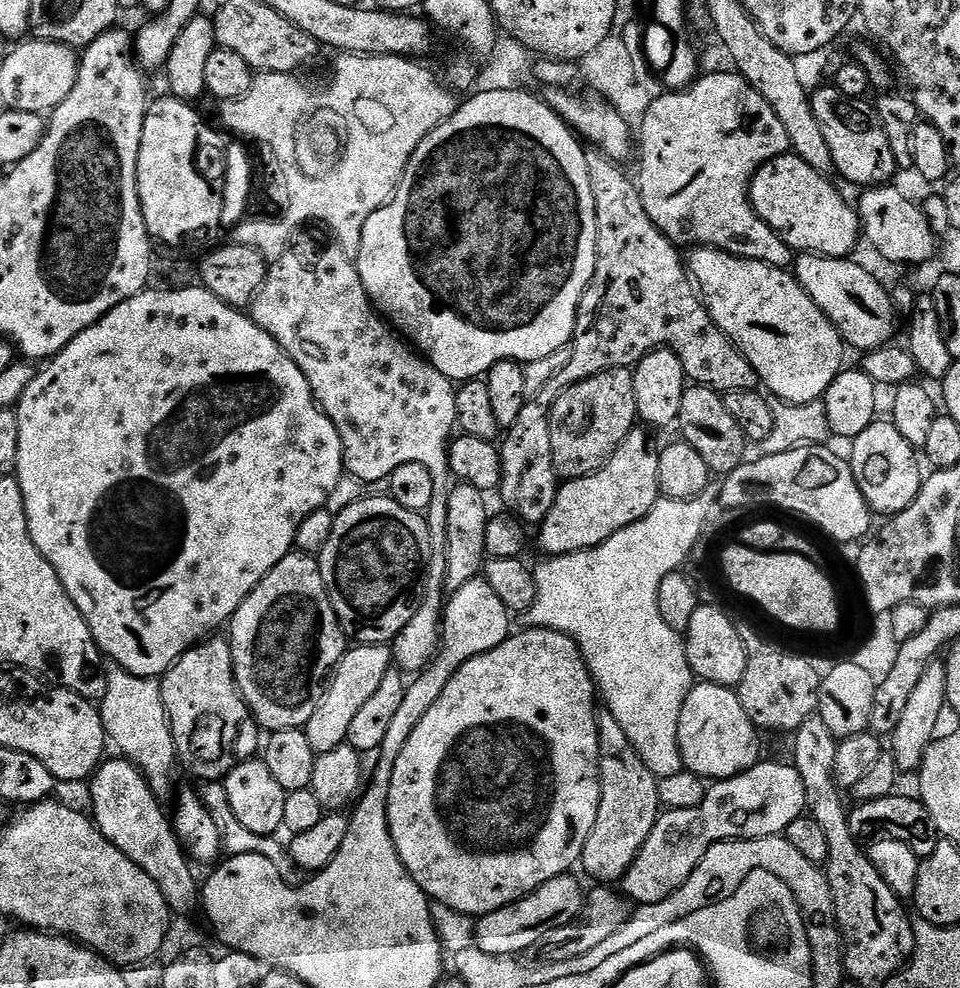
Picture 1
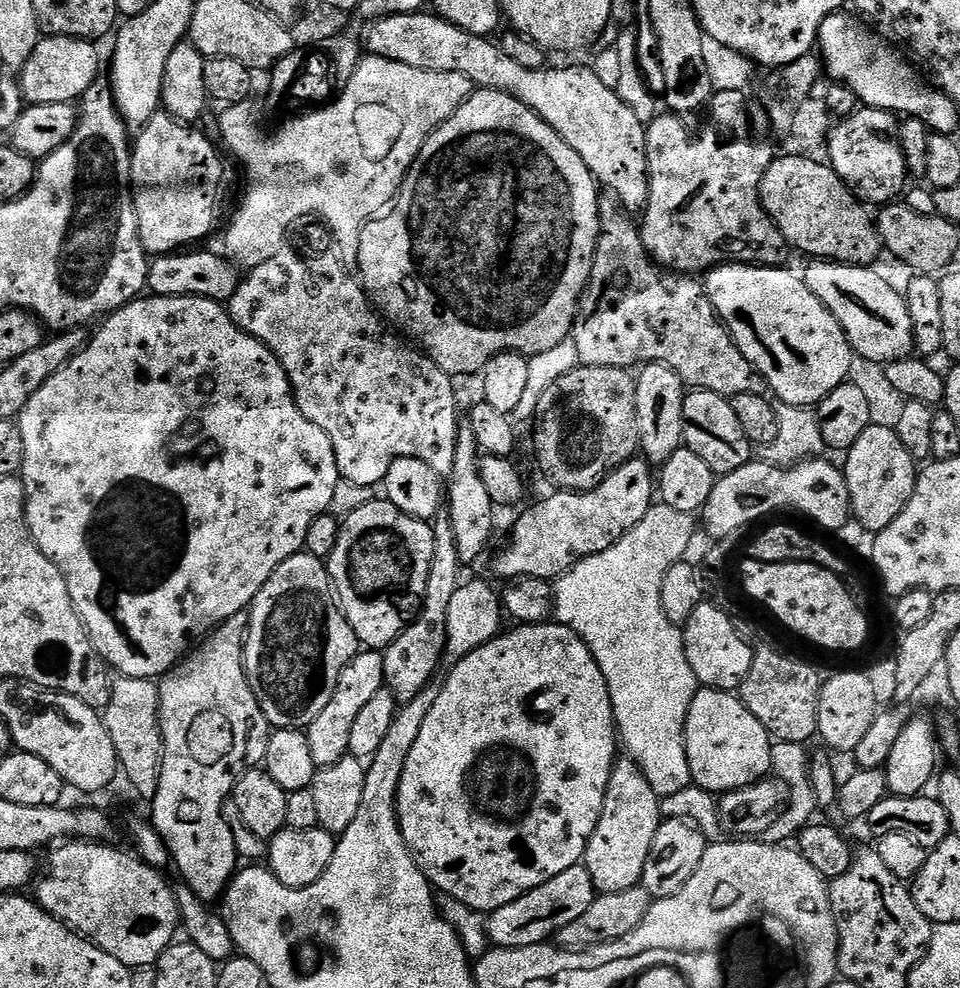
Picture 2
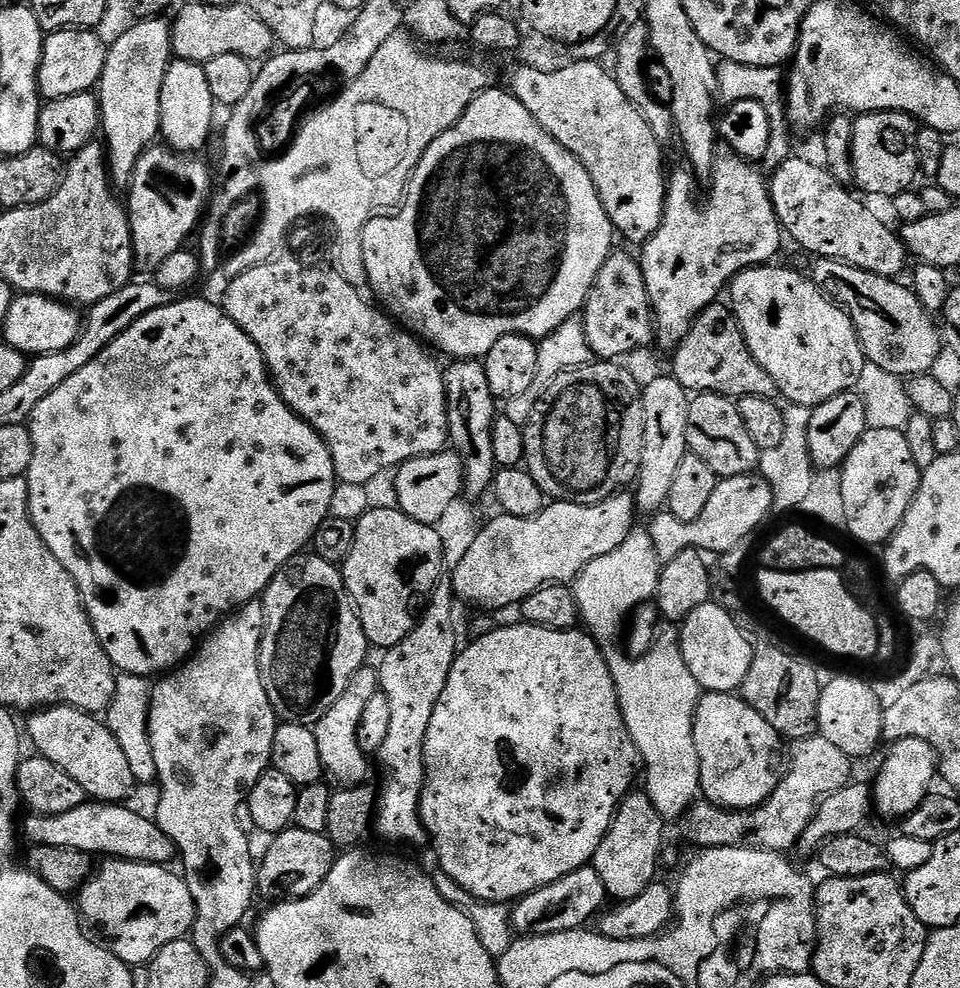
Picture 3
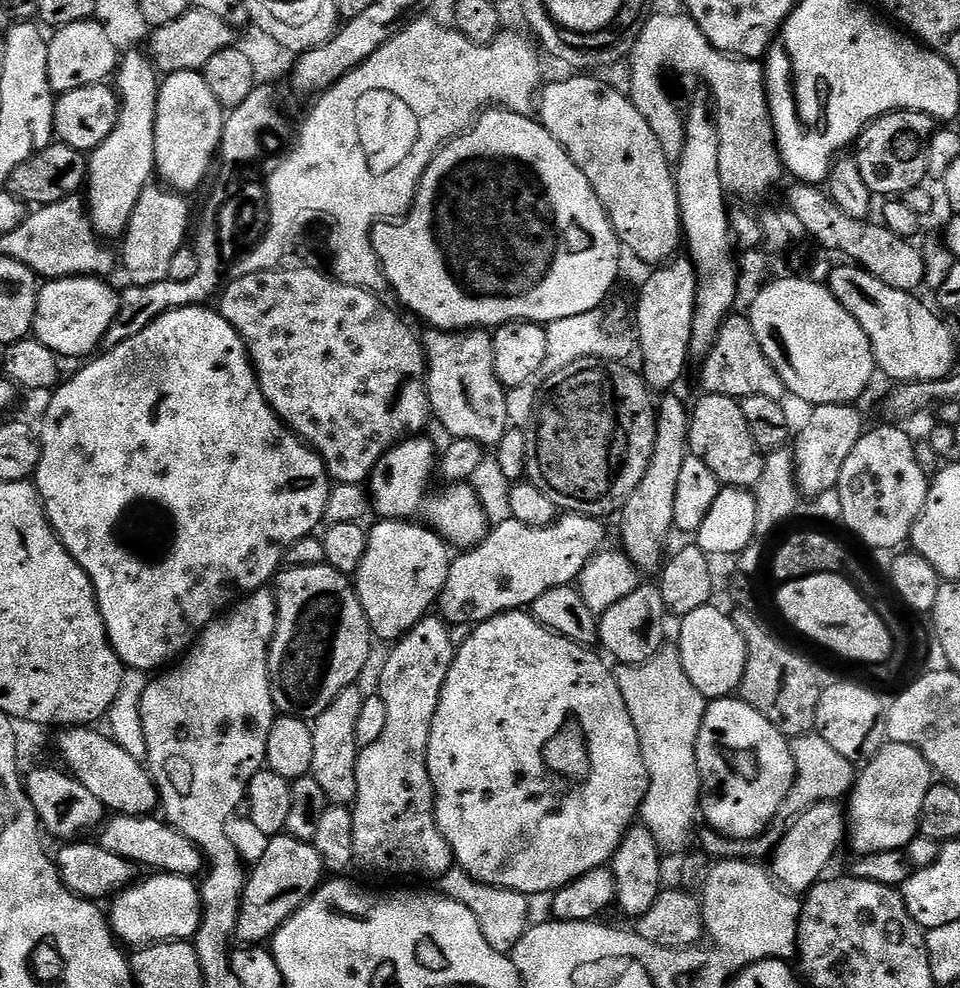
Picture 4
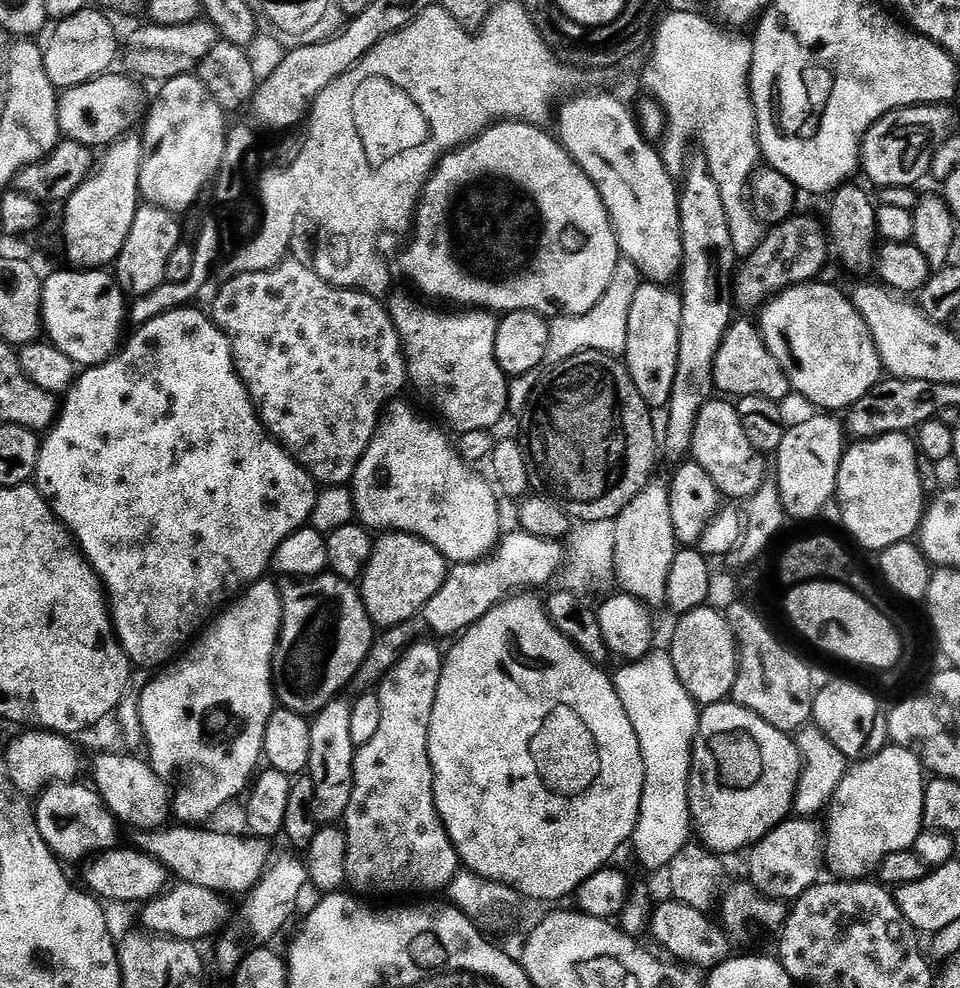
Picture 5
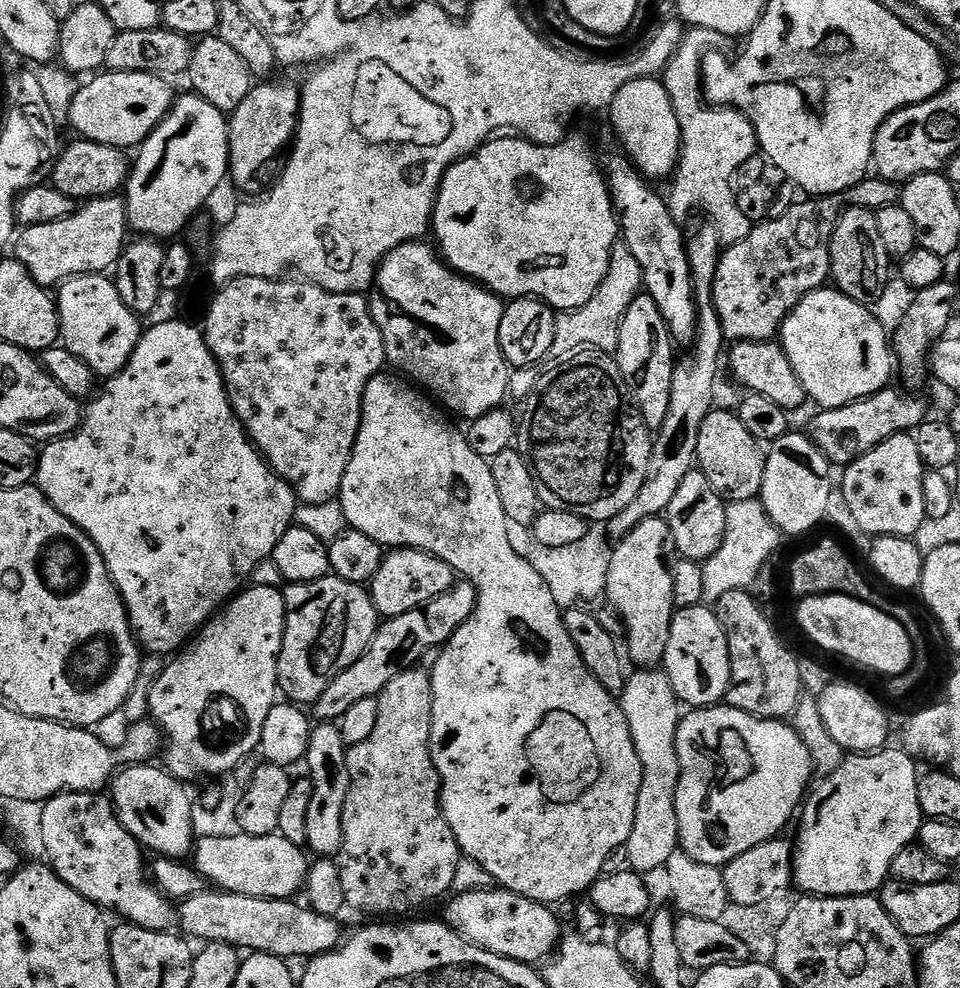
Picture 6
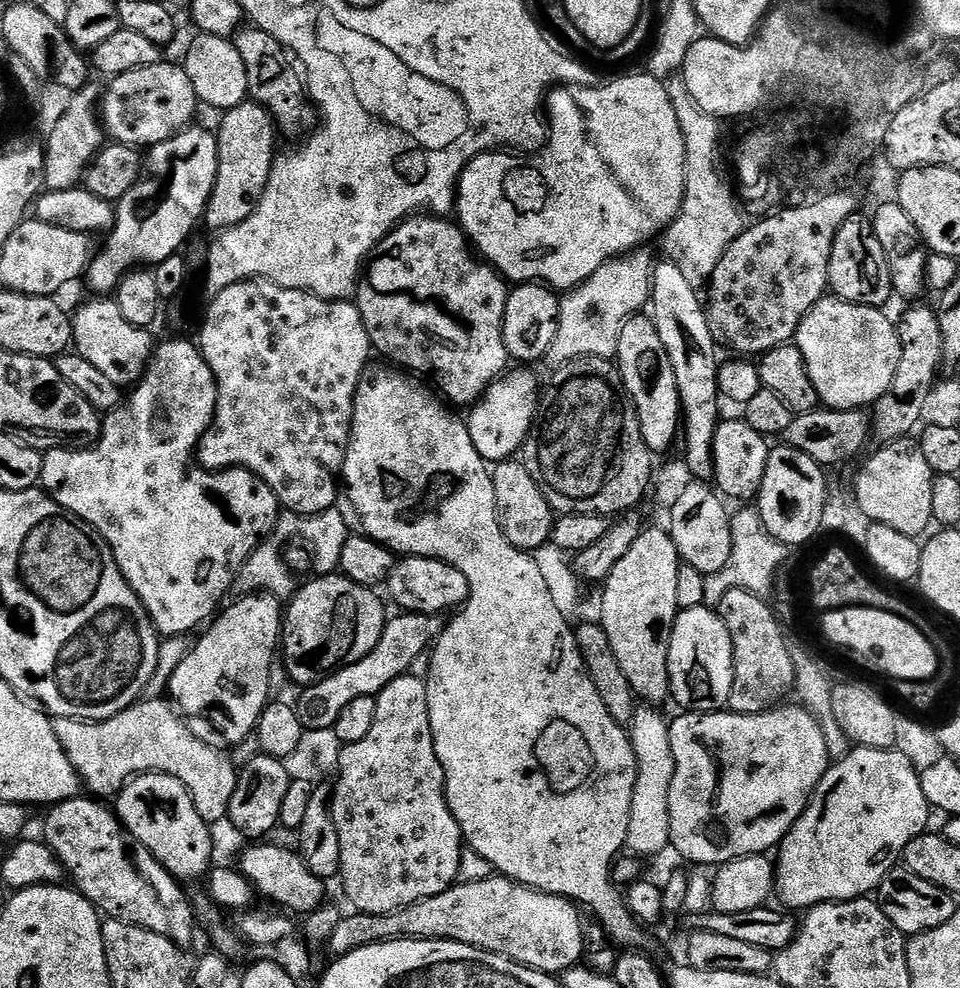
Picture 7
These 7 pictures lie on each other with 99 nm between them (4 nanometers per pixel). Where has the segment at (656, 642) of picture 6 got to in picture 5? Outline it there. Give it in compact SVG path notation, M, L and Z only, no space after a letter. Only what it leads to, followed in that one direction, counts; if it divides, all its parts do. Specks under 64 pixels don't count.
M649 483L647 488L643 488L622 510L622 514L615 519L617 526L617 537L615 539L614 562L615 566L615 583L625 593L633 596L634 599L640 600L645 606L658 606L664 604L666 598L666 578L670 574L670 565L673 564L674 558L678 551L678 541L674 534L674 522L670 518L670 498L668 497L668 488L665 485Z

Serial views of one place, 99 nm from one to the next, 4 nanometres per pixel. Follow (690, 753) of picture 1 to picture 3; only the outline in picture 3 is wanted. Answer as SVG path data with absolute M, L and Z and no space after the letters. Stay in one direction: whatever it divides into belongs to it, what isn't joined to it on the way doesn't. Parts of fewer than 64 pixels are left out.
M704 692L696 707L694 746L698 746L700 790L710 804L729 810L751 810L765 804L786 771L786 744L739 695Z

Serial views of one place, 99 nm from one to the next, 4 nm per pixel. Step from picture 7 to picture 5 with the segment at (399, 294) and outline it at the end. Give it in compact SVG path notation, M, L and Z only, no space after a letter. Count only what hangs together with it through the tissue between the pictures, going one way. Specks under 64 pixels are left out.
M394 296L387 301L386 307L396 327L396 333L400 336L400 349L404 352L407 383L411 387L413 384L448 419L449 426L457 428L457 433L492 430L492 427L503 418L504 412L509 411L510 380L498 366L494 350L497 317L487 310L439 312L436 308L412 308L410 297Z

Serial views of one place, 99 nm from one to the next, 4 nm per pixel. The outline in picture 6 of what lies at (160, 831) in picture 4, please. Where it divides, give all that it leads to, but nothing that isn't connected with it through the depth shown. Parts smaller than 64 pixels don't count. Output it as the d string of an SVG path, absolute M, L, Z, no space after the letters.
M279 834L271 836L246 836L238 835L236 837L202 837L195 841L194 844L194 867L205 881L212 880L217 889L234 894L246 894L254 898L266 898L267 900L290 900L297 894L296 891L305 887L310 860L304 857L305 849L293 842L287 841L286 838Z

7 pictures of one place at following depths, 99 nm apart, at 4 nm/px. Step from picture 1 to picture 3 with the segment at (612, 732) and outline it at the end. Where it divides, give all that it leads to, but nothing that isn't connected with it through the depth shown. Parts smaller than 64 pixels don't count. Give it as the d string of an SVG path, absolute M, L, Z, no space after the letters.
M633 790L624 797L624 801L616 808L616 817L612 819L610 830L598 846L591 867L596 869L598 878L602 878L602 886L613 901L623 902L638 898L657 879L656 867L662 864L664 844L664 828L666 822L654 810L654 802L650 802L647 791Z

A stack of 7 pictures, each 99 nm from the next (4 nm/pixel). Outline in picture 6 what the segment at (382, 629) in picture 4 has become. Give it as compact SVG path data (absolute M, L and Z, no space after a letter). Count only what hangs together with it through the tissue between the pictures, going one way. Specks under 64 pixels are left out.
M398 548L385 555L378 574L372 579L370 595L377 613L391 618L423 609L434 598L449 592L457 580L458 573L437 556L421 552L419 548Z

